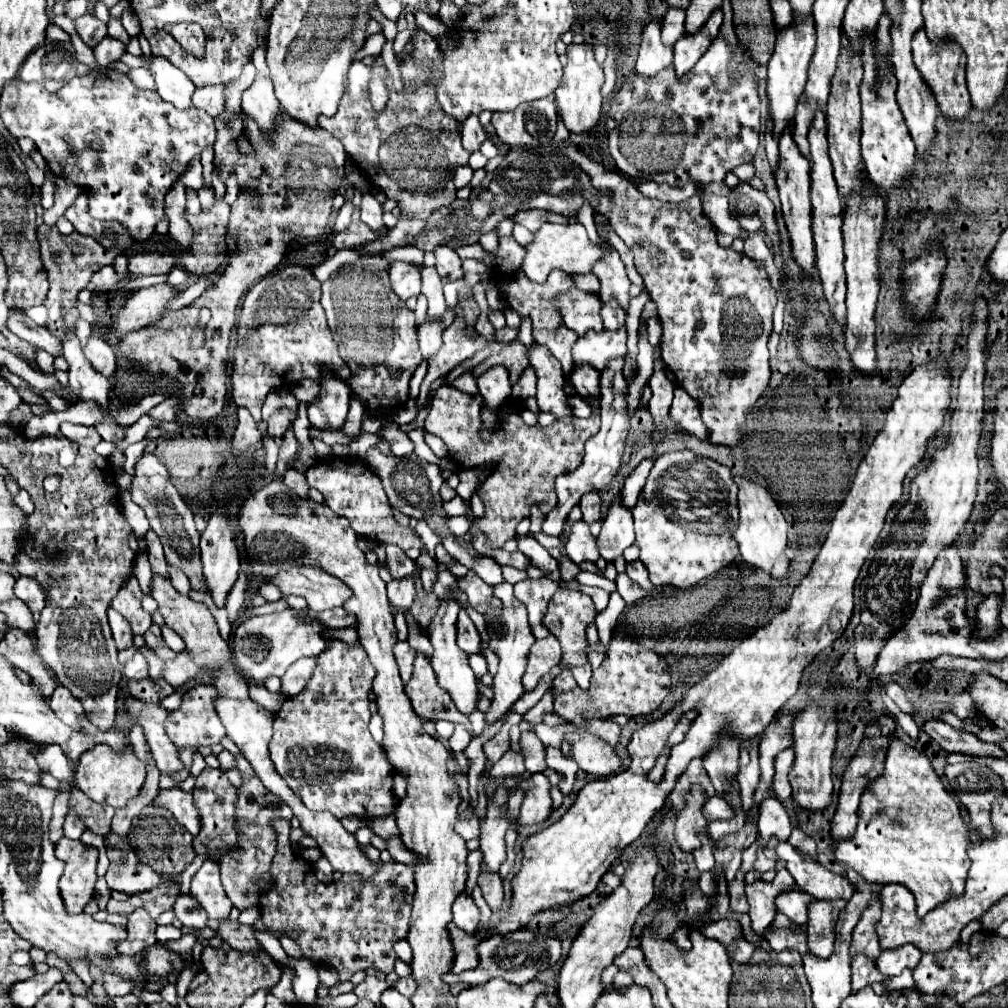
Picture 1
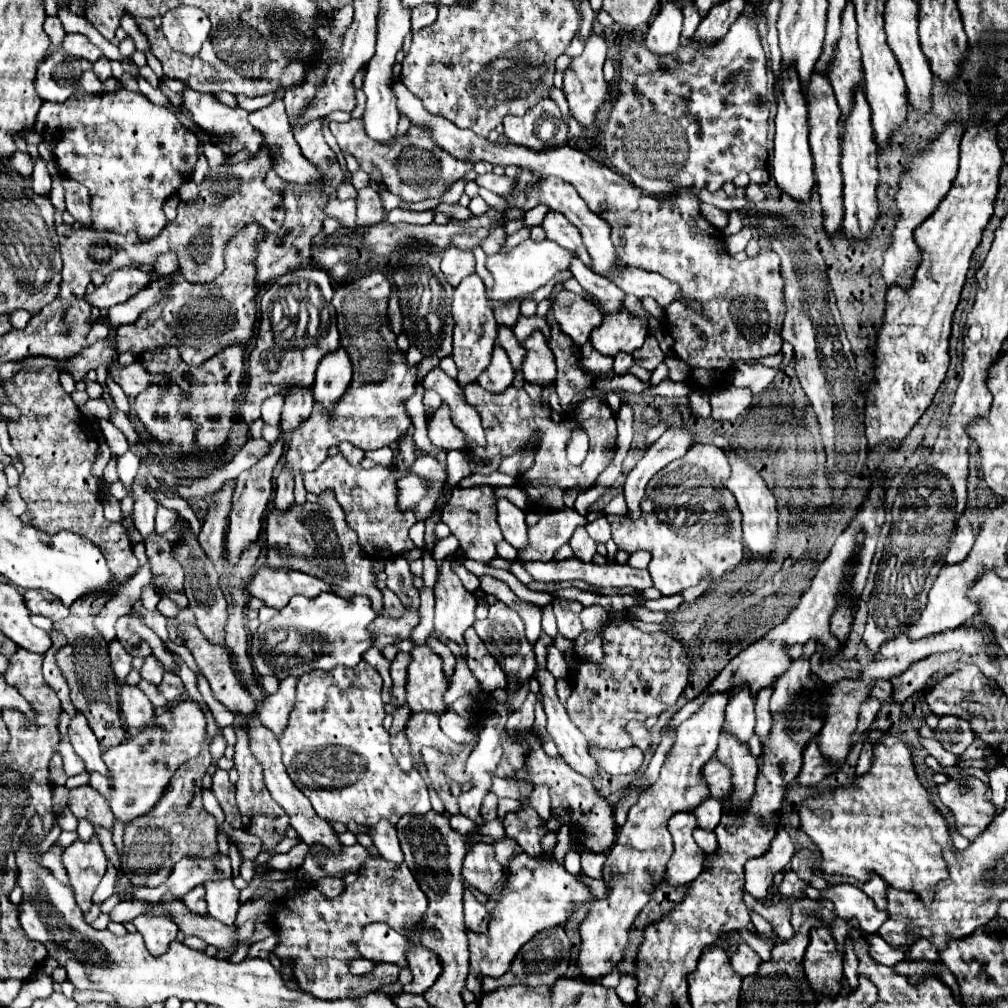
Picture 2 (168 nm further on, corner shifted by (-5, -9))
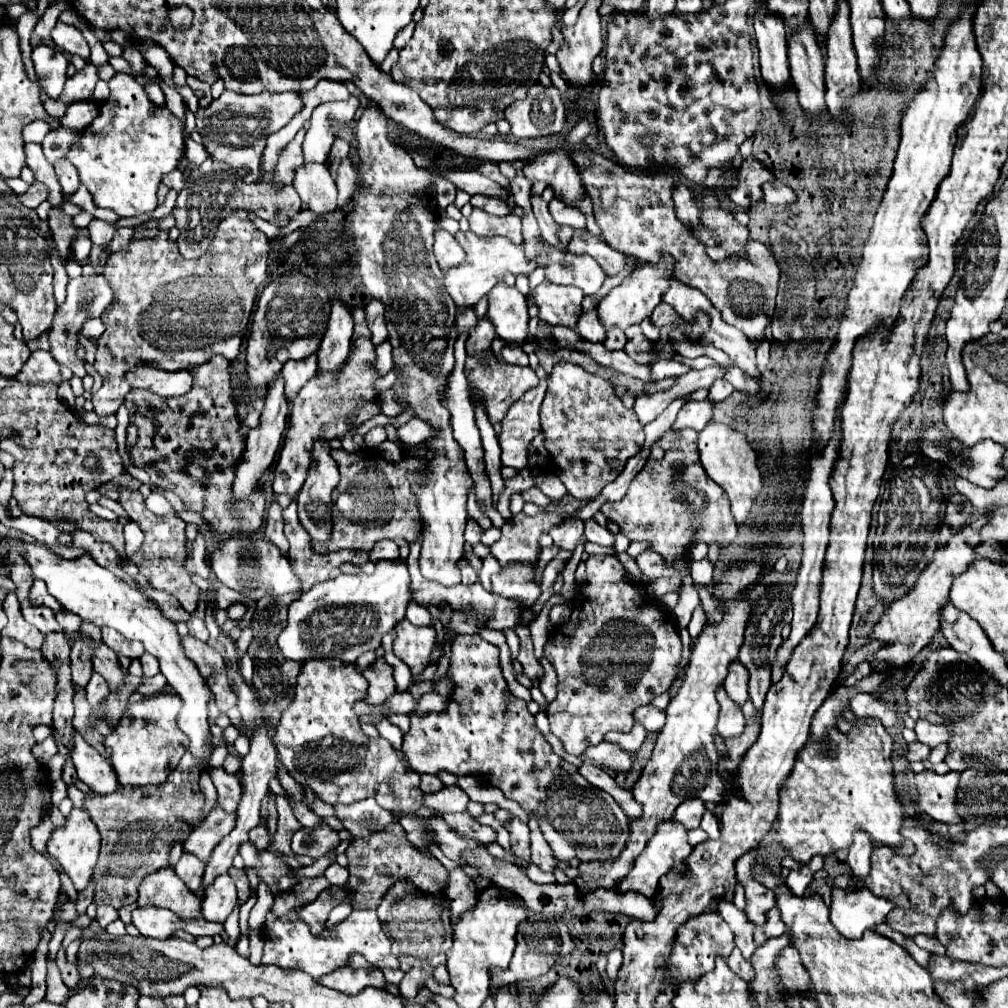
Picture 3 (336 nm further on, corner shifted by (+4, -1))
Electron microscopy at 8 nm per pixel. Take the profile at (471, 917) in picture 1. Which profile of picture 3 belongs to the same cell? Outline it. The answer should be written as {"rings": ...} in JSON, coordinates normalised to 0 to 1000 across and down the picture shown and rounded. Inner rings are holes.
{"rings":[[[457,861],[447,863],[445,877],[441,881],[441,889],[445,893],[445,901],[447,901],[449,909],[469,903],[469,899],[473,895],[473,887],[475,887],[473,877]]]}

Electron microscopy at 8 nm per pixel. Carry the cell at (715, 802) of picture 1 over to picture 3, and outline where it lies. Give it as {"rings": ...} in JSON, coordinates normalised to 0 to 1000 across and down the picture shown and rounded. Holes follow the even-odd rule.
{"rings":[[[684,792],[682,796],[678,796],[678,798],[670,804],[668,813],[674,815],[674,817],[678,817],[680,823],[688,823],[688,821],[693,821],[693,815],[695,815],[697,806],[699,806],[697,794],[693,794],[693,792]]]}

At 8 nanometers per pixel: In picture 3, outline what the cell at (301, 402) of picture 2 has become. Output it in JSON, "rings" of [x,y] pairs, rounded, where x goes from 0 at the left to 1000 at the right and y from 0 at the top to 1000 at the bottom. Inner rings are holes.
{"rings":[[[313,351],[301,355],[301,357],[289,357],[281,363],[281,373],[283,373],[283,391],[285,397],[291,397],[299,383],[309,377],[314,371],[314,355]]]}

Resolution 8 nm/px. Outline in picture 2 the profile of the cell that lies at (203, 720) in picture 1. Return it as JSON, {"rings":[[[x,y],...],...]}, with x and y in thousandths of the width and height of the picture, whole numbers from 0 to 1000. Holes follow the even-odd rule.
{"rings":[[[181,694],[175,696],[171,704],[163,706],[155,712],[153,720],[143,722],[141,726],[133,726],[125,738],[109,742],[101,748],[109,770],[101,772],[99,768],[89,768],[89,780],[99,786],[109,798],[109,804],[117,815],[131,815],[139,808],[151,804],[151,800],[159,794],[159,788],[165,784],[173,764],[194,752],[204,734],[204,708],[196,696]]]}

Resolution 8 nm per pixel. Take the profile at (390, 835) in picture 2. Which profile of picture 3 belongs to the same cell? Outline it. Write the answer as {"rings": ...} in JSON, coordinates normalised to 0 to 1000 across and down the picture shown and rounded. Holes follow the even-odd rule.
{"rings":[[[362,792],[362,794],[350,796],[346,800],[336,798],[336,800],[330,800],[330,802],[332,802],[334,813],[352,831],[376,825],[376,823],[380,823],[384,817],[388,817],[392,813],[390,808],[380,804],[370,792]]]}

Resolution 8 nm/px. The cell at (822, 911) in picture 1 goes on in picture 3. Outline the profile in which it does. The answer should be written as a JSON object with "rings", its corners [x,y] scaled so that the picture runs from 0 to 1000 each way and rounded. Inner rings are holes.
{"rings":[[[779,940],[775,948],[769,954],[769,962],[775,970],[775,976],[779,978],[781,988],[791,988],[793,980],[803,978],[803,966],[799,964],[793,944],[789,940]]]}

